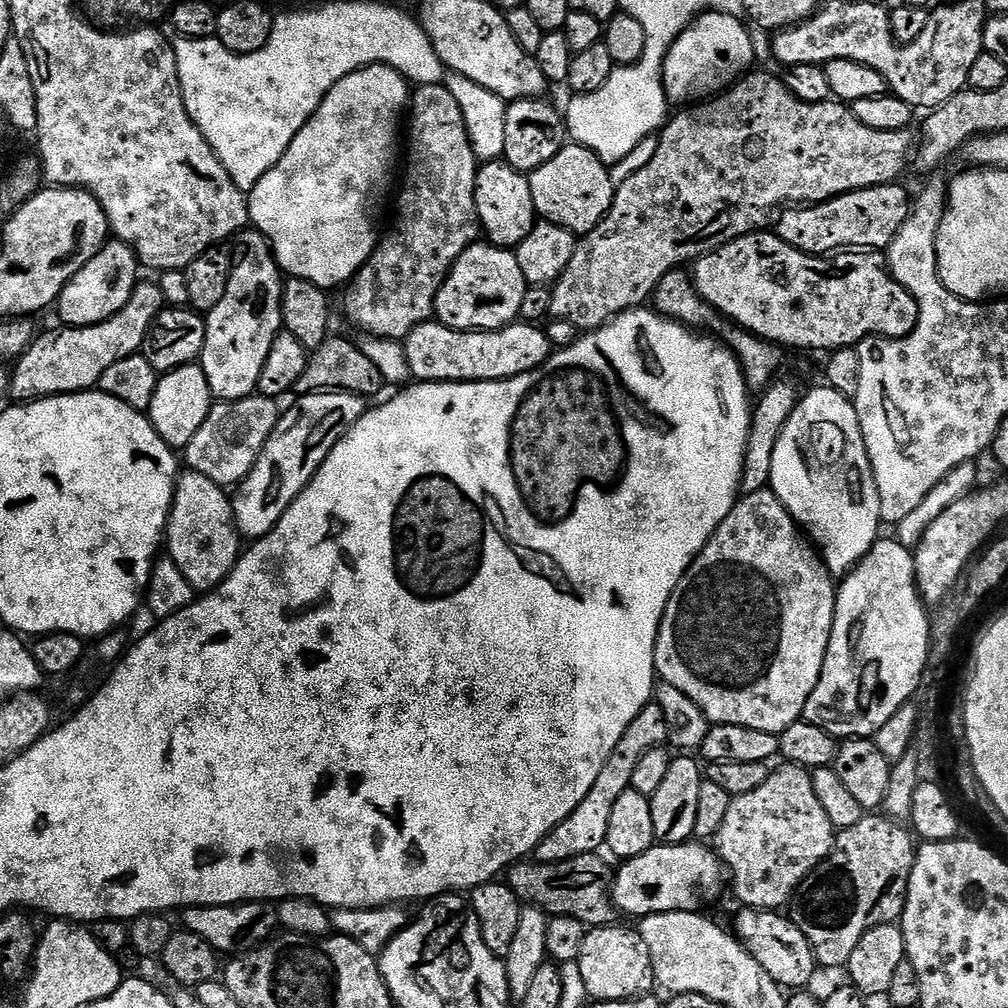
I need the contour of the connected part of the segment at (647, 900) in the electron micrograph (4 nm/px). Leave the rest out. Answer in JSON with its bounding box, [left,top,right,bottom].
[612,842,726,918]

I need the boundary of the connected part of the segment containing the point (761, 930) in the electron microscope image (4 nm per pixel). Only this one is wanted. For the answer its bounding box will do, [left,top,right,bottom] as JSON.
[735,907,818,990]

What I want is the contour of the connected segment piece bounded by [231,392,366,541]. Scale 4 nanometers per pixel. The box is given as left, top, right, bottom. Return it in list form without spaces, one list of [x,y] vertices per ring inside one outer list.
[[[315,392],[309,396],[301,396],[295,402],[297,404],[289,412],[287,409],[281,415],[278,426],[274,430],[274,434],[270,434],[258,462],[254,462],[248,477],[240,481],[235,489],[236,496],[234,492],[231,497],[236,529],[240,531],[241,537],[247,538],[249,541],[260,539],[279,522],[282,514],[286,514],[286,510],[294,502],[294,498],[298,498],[298,494],[302,494],[302,490],[314,478],[314,474],[320,469],[322,462],[326,462],[330,450],[334,450],[337,442],[364,417],[366,411],[365,397],[355,396],[349,392]]]

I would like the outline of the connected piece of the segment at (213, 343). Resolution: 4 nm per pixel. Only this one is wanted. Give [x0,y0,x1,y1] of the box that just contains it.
[198,230,285,402]

